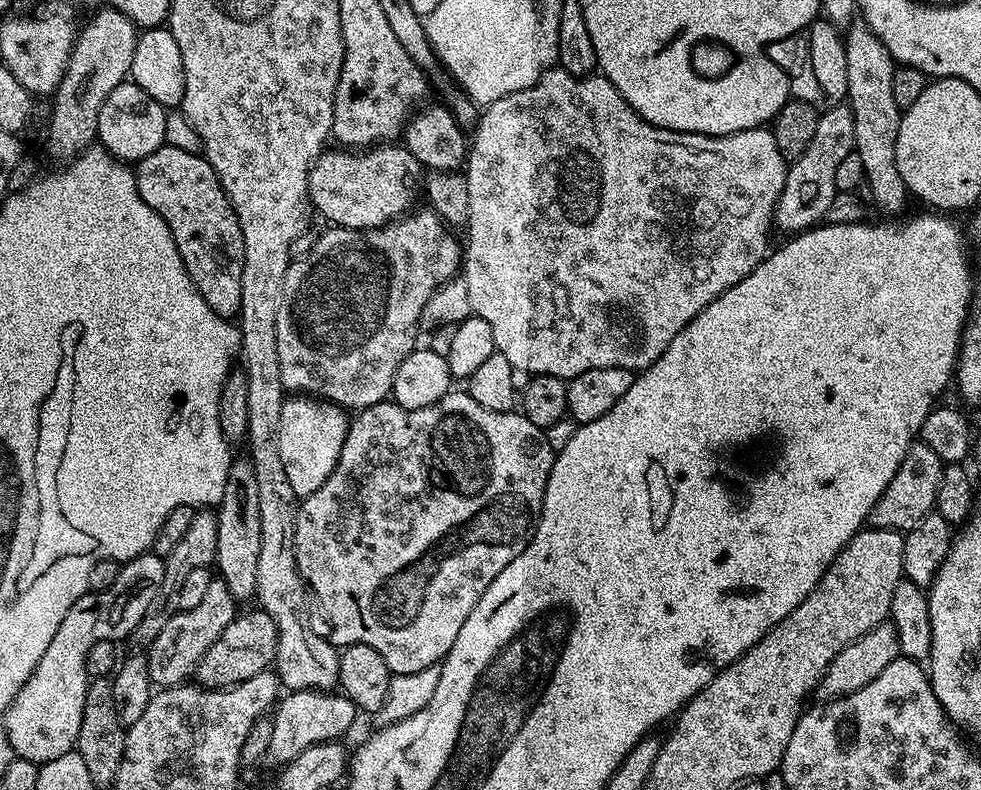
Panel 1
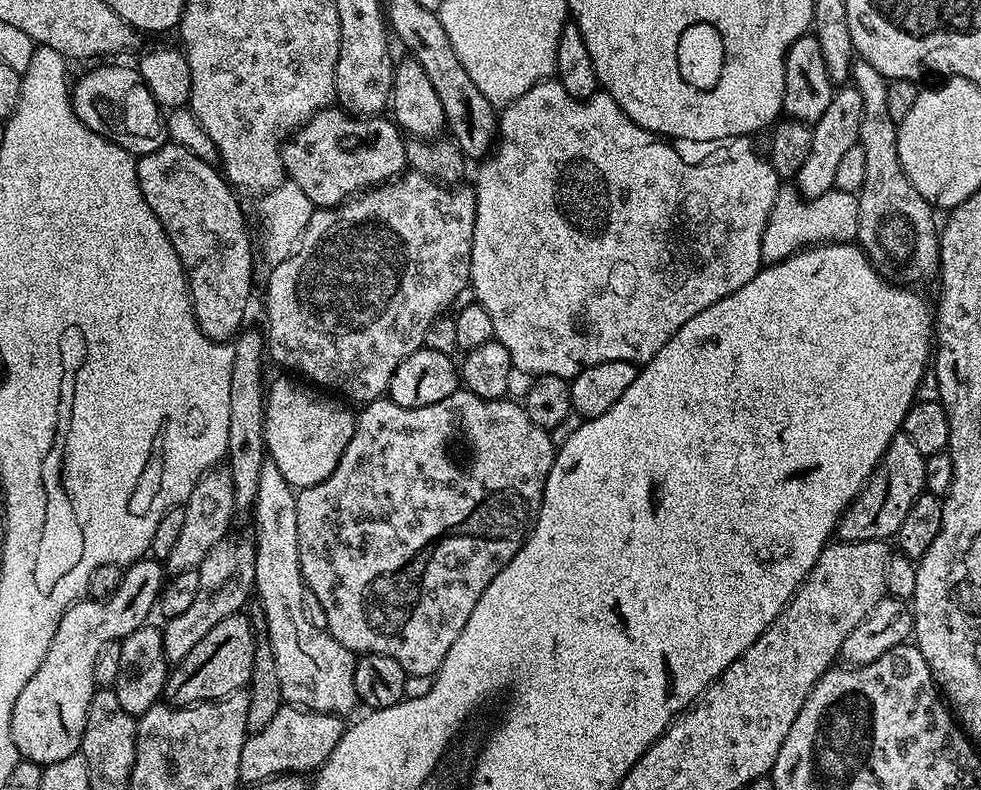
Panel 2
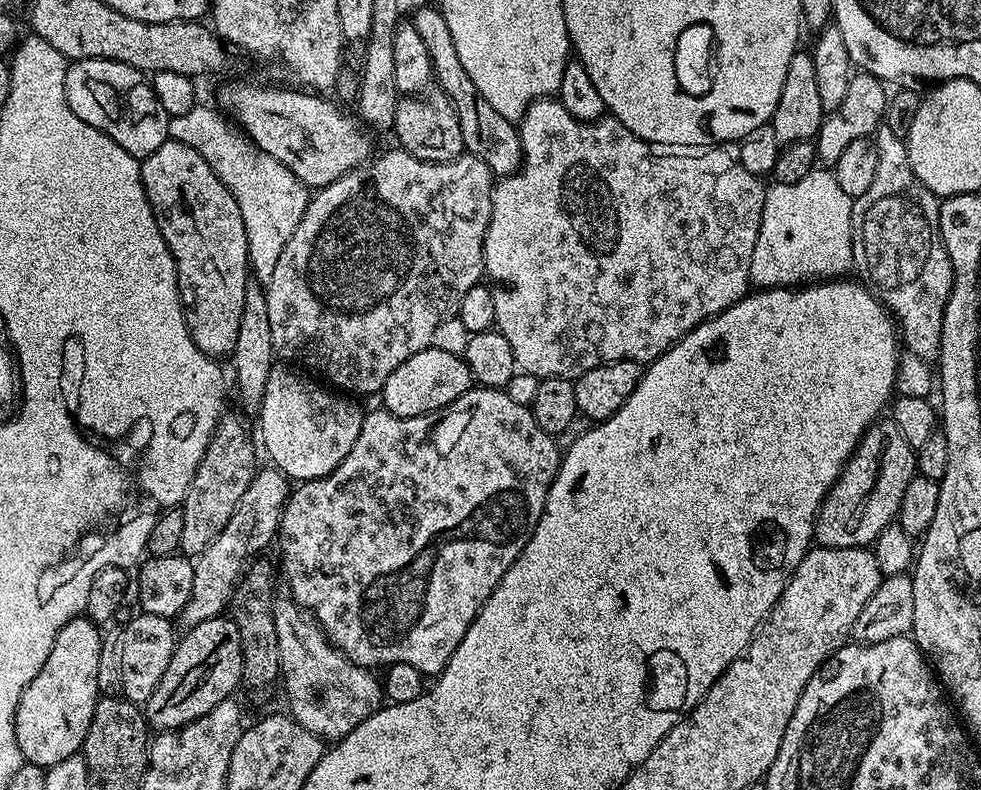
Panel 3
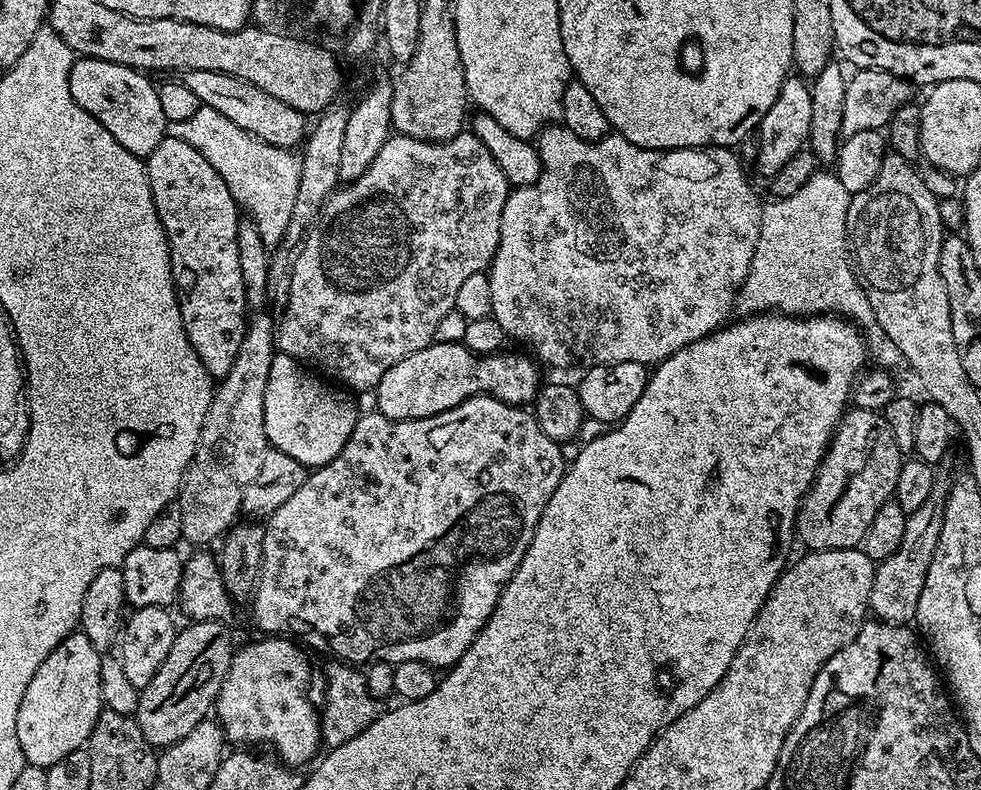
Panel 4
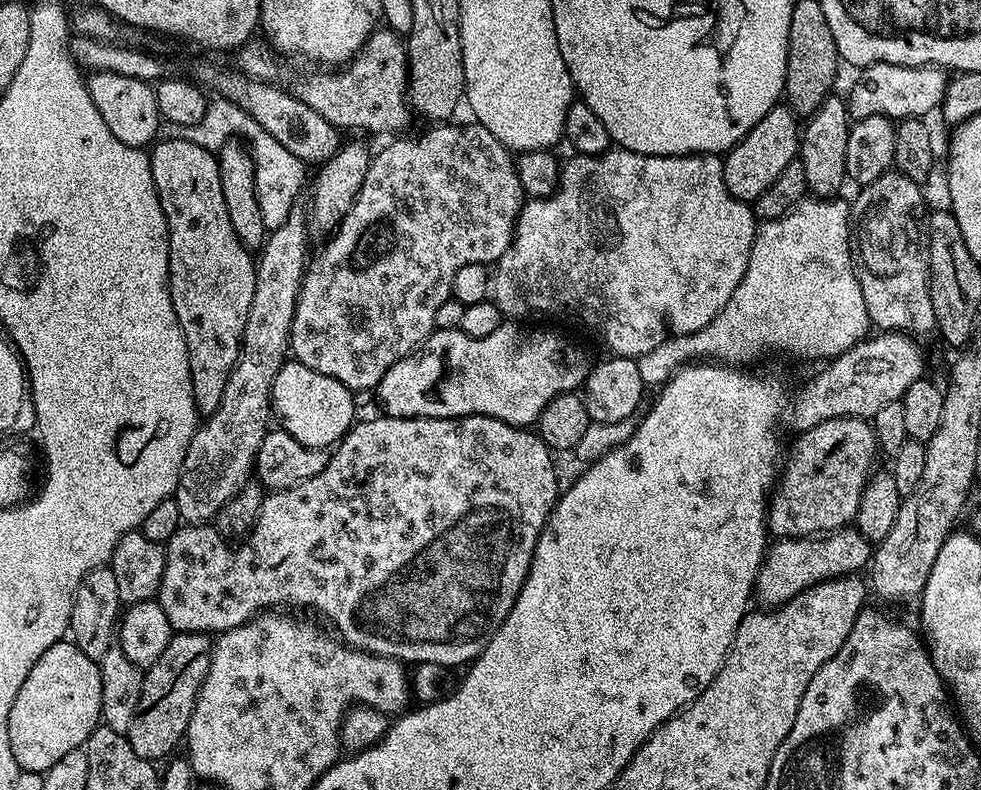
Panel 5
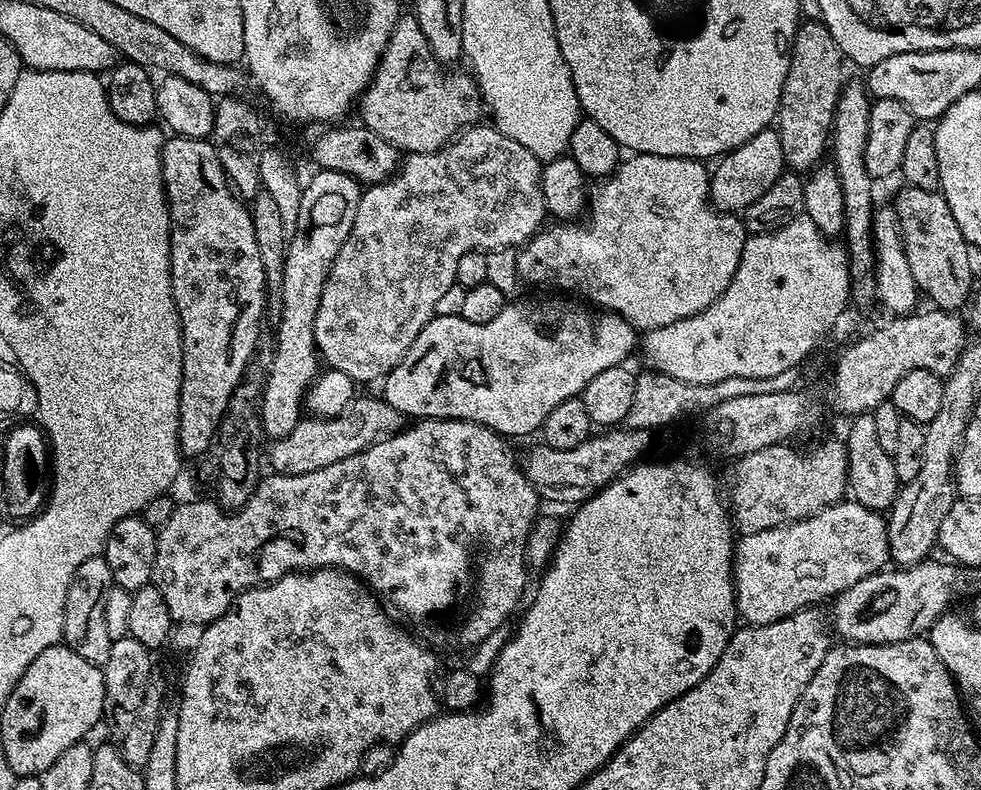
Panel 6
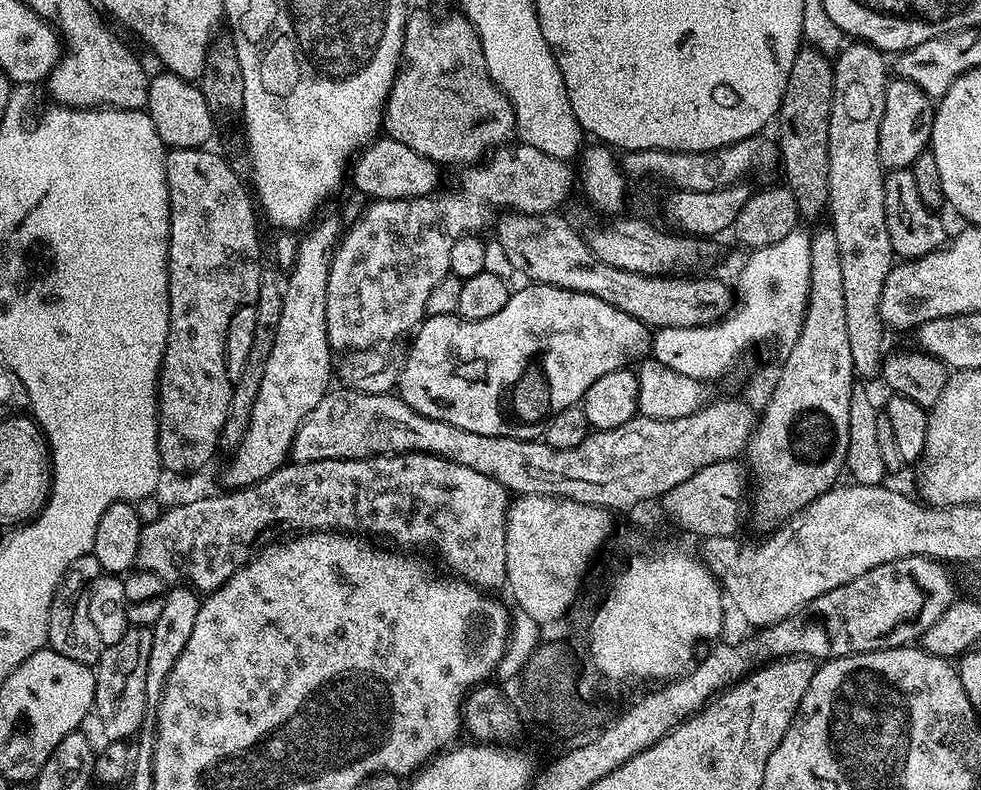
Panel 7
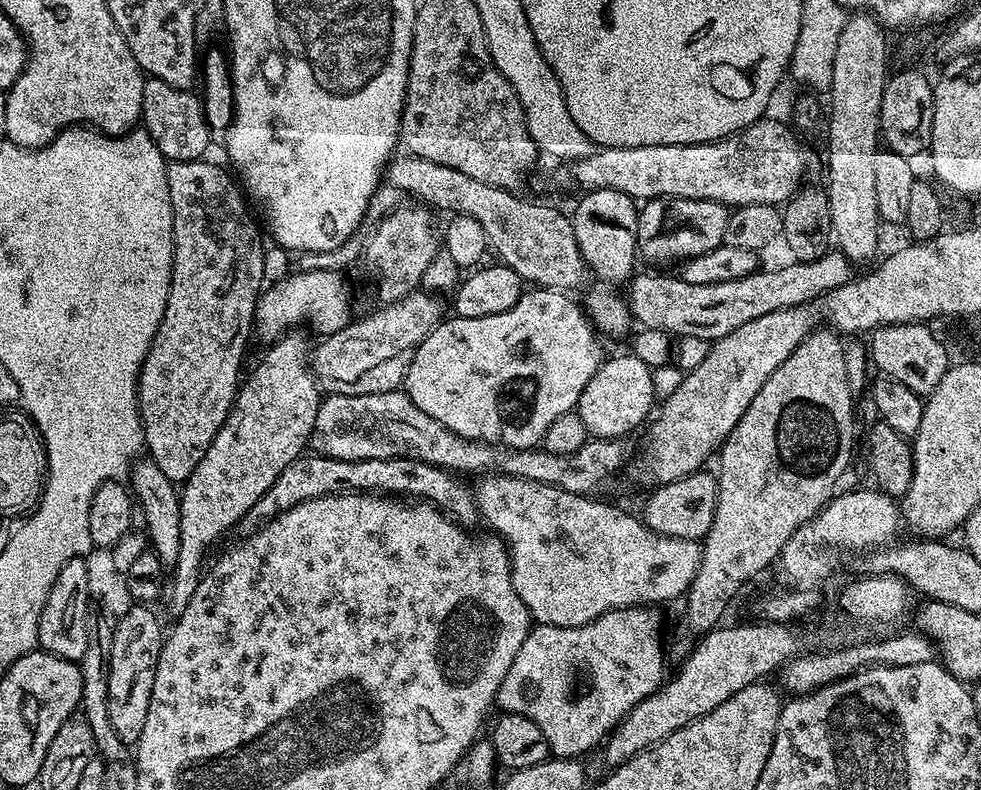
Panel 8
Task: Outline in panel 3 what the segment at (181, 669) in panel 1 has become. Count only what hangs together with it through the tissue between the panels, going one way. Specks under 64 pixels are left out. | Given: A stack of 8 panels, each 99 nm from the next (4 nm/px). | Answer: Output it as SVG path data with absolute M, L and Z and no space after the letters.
M275 466L257 467L250 486L238 498L238 506L234 506L234 514L230 514L230 522L222 526L222 534L206 546L199 556L195 557L194 587L190 590L188 604L180 611L179 623L185 629L198 626L198 622L206 622L210 618L221 615L231 605L232 595L243 578L249 564L261 555L260 552L268 543L277 539L280 530L280 515L290 495L290 480Z

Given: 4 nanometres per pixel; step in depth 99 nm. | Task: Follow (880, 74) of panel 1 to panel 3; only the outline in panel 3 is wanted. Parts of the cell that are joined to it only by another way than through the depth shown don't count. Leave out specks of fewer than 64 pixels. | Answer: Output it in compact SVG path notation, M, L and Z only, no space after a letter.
M886 126L874 133L878 150L878 171L866 194L852 202L852 268L863 284L896 321L899 339L911 355L932 362L939 357L942 338L942 310L952 289L952 267L938 230L940 200L919 180L911 169L905 137L894 134Z

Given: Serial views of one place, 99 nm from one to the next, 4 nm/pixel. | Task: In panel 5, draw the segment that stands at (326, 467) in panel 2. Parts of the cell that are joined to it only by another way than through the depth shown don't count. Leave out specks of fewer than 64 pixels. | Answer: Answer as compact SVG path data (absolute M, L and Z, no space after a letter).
M286 360L271 388L273 413L284 431L311 448L328 448L343 439L355 423L355 393L329 375L310 370L304 363Z

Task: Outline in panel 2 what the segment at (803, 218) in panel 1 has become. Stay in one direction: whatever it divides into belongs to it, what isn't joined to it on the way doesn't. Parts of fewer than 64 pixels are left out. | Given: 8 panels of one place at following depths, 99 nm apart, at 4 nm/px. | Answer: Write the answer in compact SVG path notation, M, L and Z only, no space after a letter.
M840 86L835 89L830 98L830 106L822 118L811 125L812 141L810 154L806 162L802 162L802 170L794 178L795 187L801 196L813 200L826 192L833 191L834 174L838 171L840 159L846 155L850 146L858 143L860 138L860 119L862 118L862 96L854 86Z

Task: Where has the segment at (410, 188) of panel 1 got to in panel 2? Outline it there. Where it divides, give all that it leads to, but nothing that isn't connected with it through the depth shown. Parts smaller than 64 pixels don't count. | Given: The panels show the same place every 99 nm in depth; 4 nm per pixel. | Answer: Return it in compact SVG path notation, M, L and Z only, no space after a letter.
M339 106L323 108L316 112L300 128L297 128L287 140L283 141L284 171L287 179L302 188L303 193L316 208L334 208L351 200L353 196L375 188L389 180L395 180L405 171L405 137L391 119L383 115L358 116L349 114Z

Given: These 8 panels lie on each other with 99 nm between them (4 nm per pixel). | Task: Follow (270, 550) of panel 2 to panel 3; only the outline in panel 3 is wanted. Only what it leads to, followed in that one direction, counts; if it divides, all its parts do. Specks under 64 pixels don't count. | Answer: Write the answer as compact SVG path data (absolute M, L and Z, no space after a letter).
M295 600L275 601L274 630L278 630L278 658L282 688L284 684L288 695L287 711L293 720L310 730L310 734L325 742L346 738L350 730L358 730L358 726L385 703L385 690L381 681L376 681L372 673L375 671L344 657L344 653L328 641L313 613L301 608Z

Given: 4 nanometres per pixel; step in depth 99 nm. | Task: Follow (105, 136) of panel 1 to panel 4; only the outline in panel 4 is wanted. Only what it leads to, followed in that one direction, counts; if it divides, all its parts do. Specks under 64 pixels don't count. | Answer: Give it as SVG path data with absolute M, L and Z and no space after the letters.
M80 58L73 63L70 70L70 94L74 94L74 102L82 106L118 142L118 146L126 146L130 154L146 158L162 142L166 135L168 120L162 114L162 106L158 103L157 85L151 84L145 73L127 68L114 62Z

